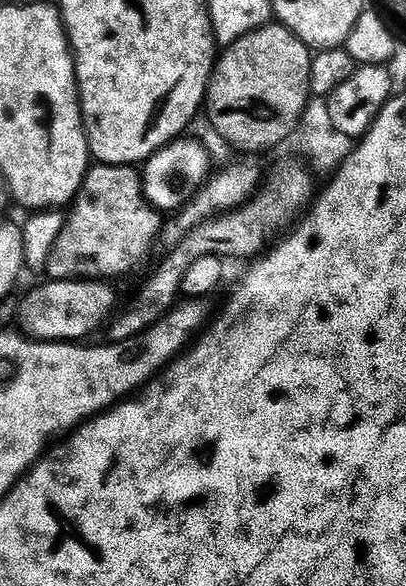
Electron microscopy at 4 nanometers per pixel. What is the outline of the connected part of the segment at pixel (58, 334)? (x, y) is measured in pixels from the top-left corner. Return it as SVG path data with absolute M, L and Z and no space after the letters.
M74 278L71 281L45 281L36 287L20 303L20 323L23 334L37 341L63 343L84 341L87 335L103 328L113 314L112 306L116 295L104 281L85 281Z

